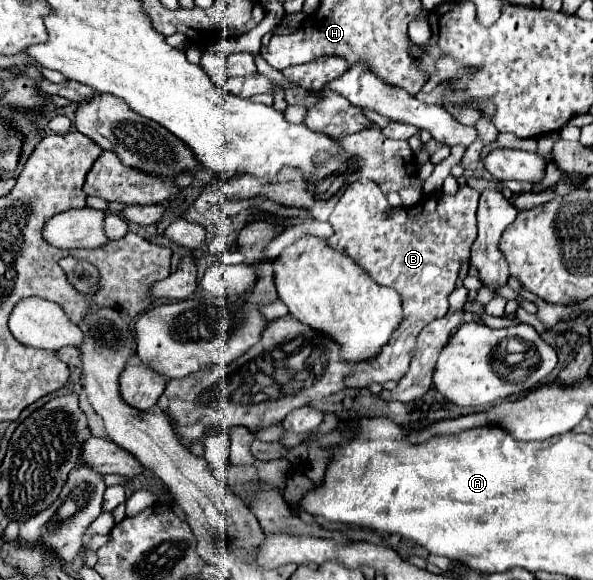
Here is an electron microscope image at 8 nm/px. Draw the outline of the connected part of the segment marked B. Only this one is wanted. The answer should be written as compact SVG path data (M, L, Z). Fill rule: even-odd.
M369 179L351 183L329 217L335 229L329 243L355 257L373 279L399 291L403 299L403 321L397 331L383 345L379 355L351 365L341 359L339 343L289 313L267 321L259 345L253 345L227 367L205 367L187 377L167 381L157 405L177 421L177 435L187 441L197 441L213 425L219 425L223 431L235 425L255 429L279 423L295 407L309 405L341 389L399 381L409 369L411 349L417 345L415 339L419 331L427 323L441 319L449 309L447 297L455 289L461 263L469 261L469 249L477 237L479 198L479 191L463 185L455 195L435 193L413 207L389 207L377 183Z

